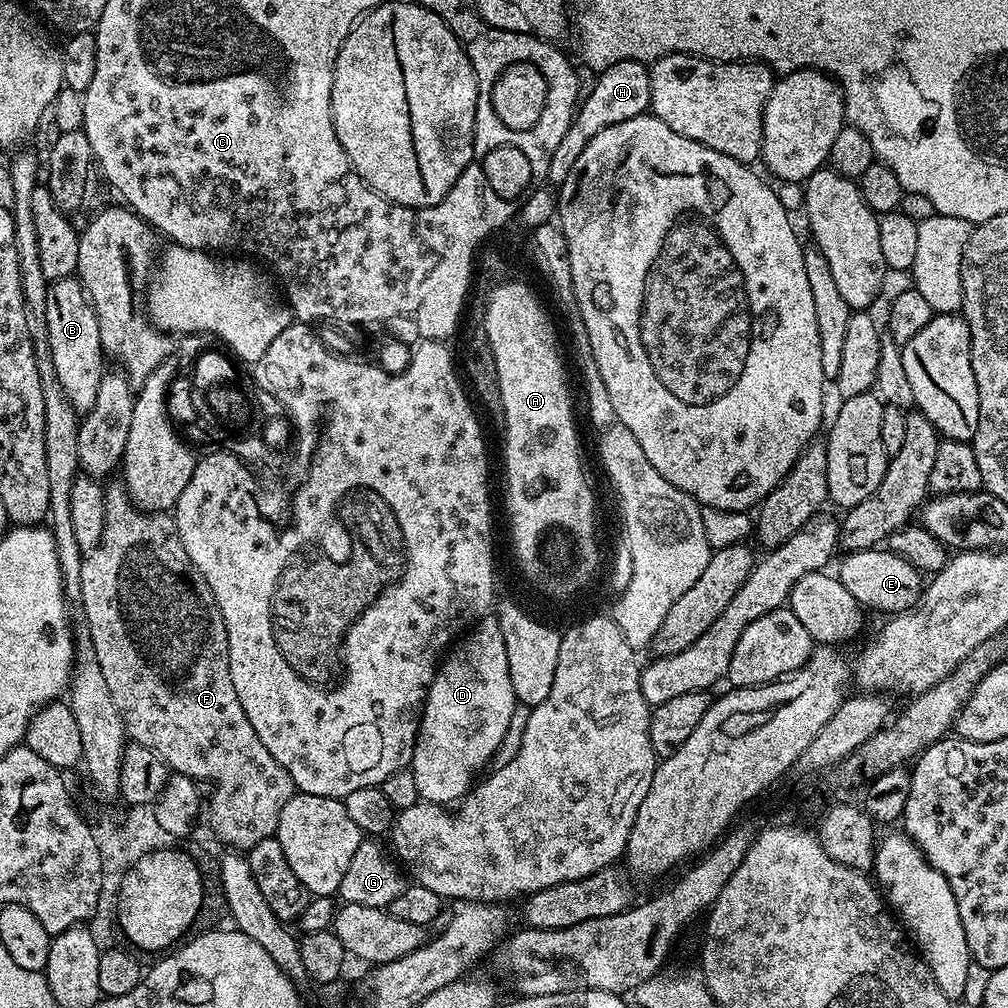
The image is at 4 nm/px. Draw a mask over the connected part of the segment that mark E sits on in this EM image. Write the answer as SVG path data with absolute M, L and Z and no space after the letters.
M880 546L844 554L840 560L838 579L865 609L873 608L876 612L888 612L884 614L911 612L920 603L926 587L919 568L906 562L906 558L898 558L898 554Z

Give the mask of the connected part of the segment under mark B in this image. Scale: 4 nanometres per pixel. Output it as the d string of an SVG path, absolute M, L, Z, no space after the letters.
M79 279L53 280L49 283L46 294L46 334L56 381L66 402L70 402L77 414L88 412L90 406L94 406L98 385L106 371L106 357L98 334L94 306L88 300Z

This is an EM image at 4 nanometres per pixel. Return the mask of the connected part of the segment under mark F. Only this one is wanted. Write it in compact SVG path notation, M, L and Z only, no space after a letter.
M120 482L109 483L104 497L106 526L102 542L82 562L79 607L84 608L83 619L90 626L94 654L98 654L102 678L106 678L114 706L118 706L127 739L154 750L173 773L191 776L196 782L209 780L216 787L212 801L207 801L206 816L208 812L212 832L228 844L224 846L232 850L258 846L258 842L275 836L278 818L282 818L286 802L297 795L298 789L290 774L278 766L274 754L262 746L262 738L254 734L254 726L250 726L250 718L246 718L246 710L238 702L230 678L226 622L222 622L218 602L214 602L206 578L202 578L194 562L190 562L186 546L182 546L175 515L143 512L132 503L127 488Z

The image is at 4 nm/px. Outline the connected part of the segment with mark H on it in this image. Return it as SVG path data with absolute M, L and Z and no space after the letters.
M627 60L626 62L615 63L608 67L606 71L597 75L596 82L585 98L581 101L572 124L566 134L562 136L558 147L551 154L550 166L548 167L547 183L554 188L563 187L570 170L573 169L574 162L578 160L582 150L598 134L599 130L606 126L617 125L628 118L643 115L650 106L650 70L643 61Z

